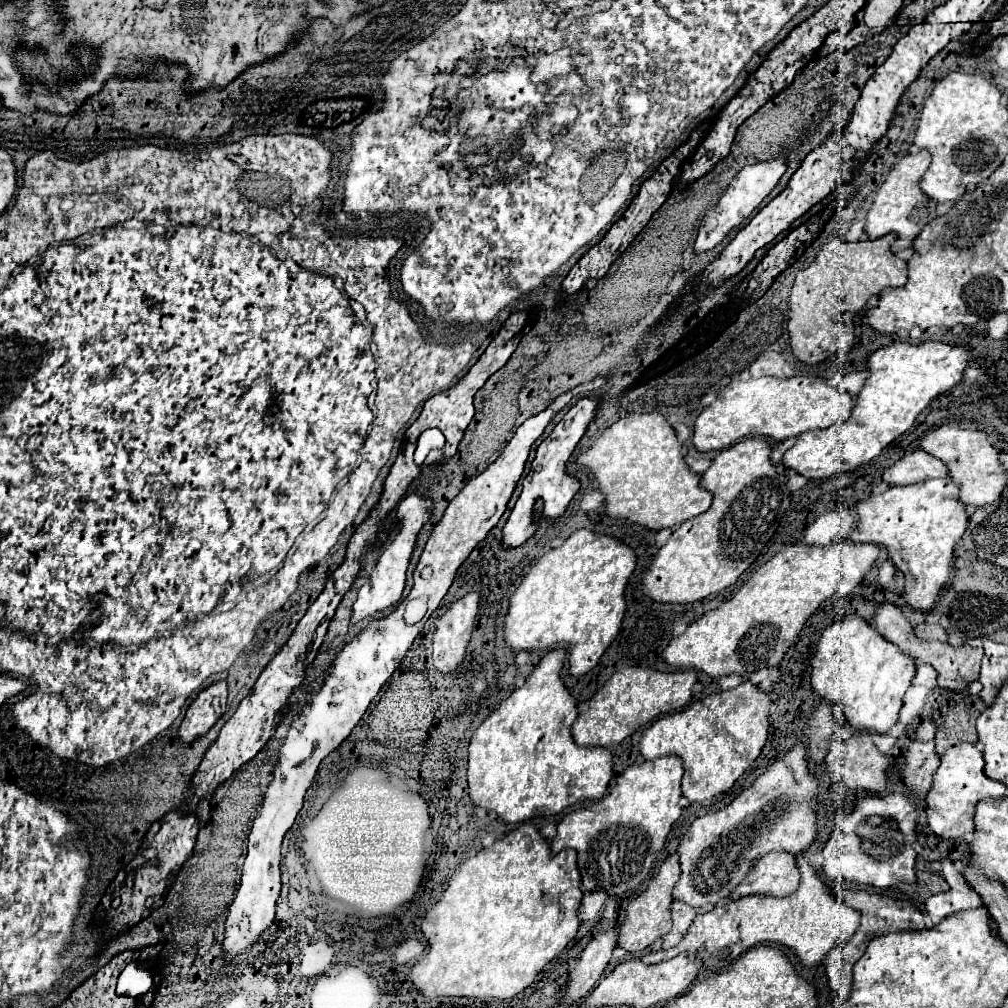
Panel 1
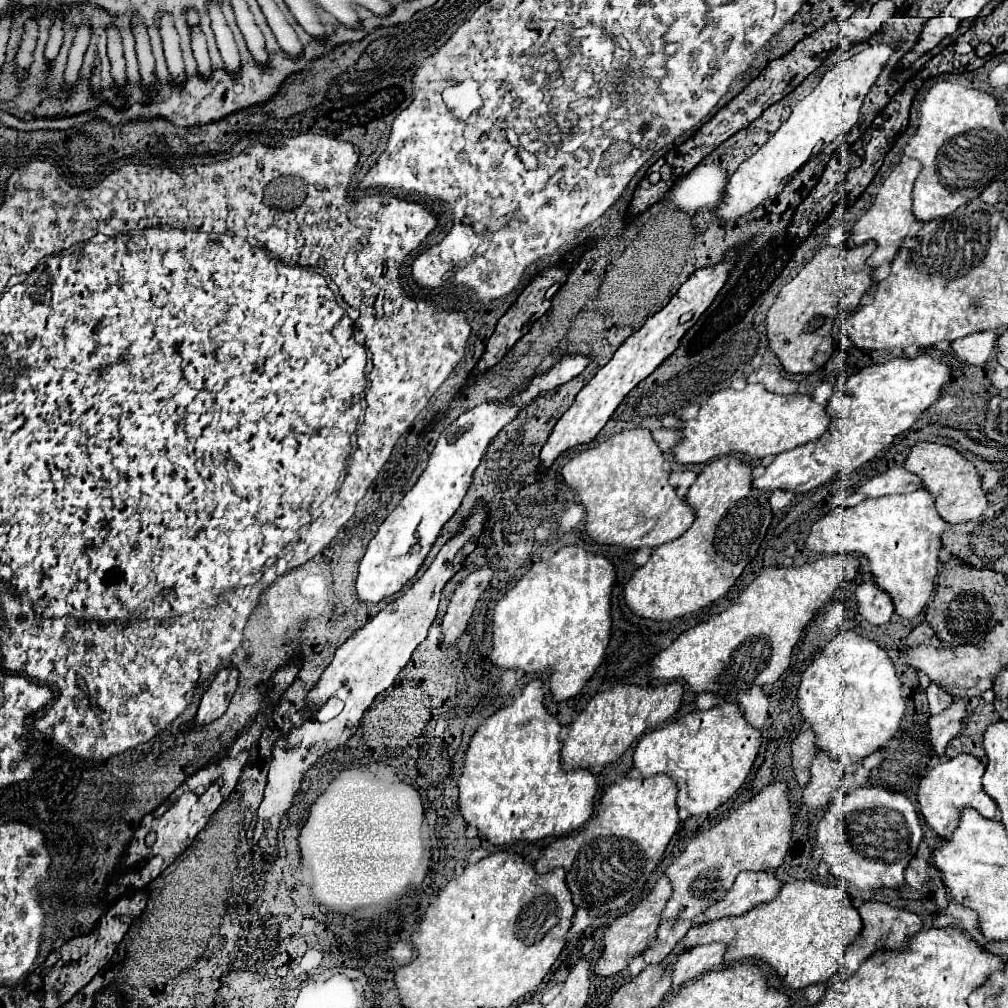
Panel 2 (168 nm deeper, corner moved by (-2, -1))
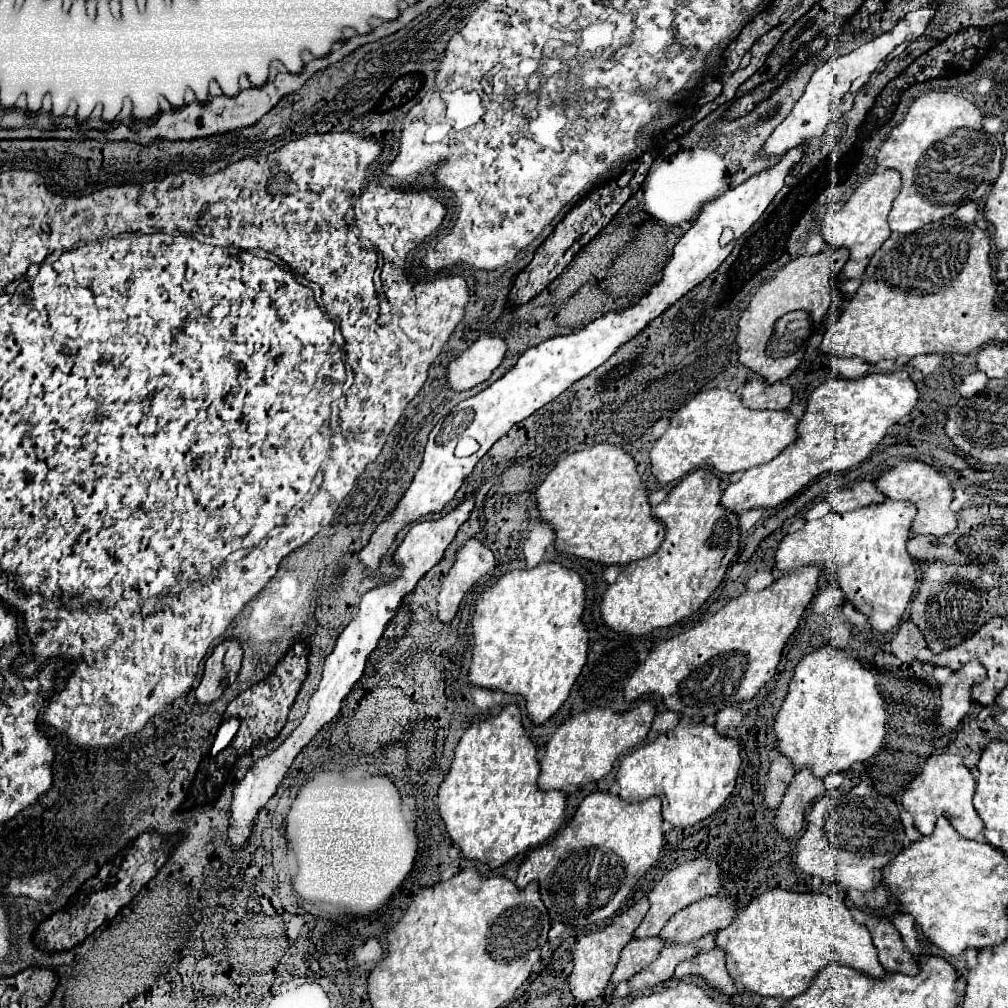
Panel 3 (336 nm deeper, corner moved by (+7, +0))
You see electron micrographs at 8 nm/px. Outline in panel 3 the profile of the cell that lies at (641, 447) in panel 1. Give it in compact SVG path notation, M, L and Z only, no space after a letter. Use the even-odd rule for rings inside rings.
M598 443L588 449L570 453L566 459L558 461L558 465L546 475L534 495L540 519L548 523L556 533L554 547L560 553L570 553L602 565L624 567L632 561L652 555L664 539L664 527L652 517L646 489L642 487L642 479L636 473L636 461L616 445Z

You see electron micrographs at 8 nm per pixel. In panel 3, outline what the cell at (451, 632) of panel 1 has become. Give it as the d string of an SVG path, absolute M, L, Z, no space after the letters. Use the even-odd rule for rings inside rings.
M470 537L456 553L456 563L442 581L438 593L438 619L448 623L454 619L466 591L484 577L494 565L494 553L478 537Z

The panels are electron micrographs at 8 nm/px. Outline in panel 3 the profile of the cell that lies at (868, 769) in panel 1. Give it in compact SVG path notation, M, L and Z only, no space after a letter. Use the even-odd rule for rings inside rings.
M802 769L794 775L786 787L782 803L776 811L776 829L784 839L792 839L804 825L806 809L824 795L824 781L814 777L810 769Z

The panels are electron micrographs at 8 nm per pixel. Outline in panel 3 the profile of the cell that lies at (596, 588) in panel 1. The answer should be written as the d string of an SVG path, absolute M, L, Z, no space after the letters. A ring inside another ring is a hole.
M540 563L528 571L510 571L486 589L476 603L472 619L472 663L468 683L482 689L496 689L510 695L522 695L528 717L540 725L554 715L578 679L588 653L588 631L580 617L584 611L584 581L572 569L558 563Z

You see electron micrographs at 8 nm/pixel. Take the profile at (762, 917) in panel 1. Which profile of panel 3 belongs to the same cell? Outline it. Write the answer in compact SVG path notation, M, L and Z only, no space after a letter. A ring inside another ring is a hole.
M784 889L766 891L758 895L746 909L742 909L730 927L718 931L716 945L726 951L726 969L730 977L748 991L762 997L792 999L802 995L816 973L820 973L820 969L828 967L830 963L848 965L874 979L886 975L884 967L880 967L876 959L876 947L872 945L866 925L854 921L846 905L828 897L826 893L792 893Z

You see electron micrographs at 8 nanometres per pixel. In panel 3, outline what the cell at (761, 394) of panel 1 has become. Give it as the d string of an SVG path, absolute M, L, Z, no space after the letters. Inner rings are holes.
M704 389L670 417L668 429L654 443L650 451L652 475L656 483L666 485L702 467L726 475L752 469L772 461L796 439L796 423L798 419L790 411L752 411L726 389Z

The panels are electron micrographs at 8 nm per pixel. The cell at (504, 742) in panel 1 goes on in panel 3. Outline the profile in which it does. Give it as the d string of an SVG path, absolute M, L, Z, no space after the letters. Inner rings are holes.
M508 705L498 717L476 723L464 731L460 743L456 745L450 771L440 783L436 801L444 827L452 843L462 851L464 857L482 861L490 869L496 869L510 861L514 855L542 845L560 829L566 809L566 797L562 791L540 791L536 785L538 775L540 765L536 761L536 747L522 729L520 711L516 705Z

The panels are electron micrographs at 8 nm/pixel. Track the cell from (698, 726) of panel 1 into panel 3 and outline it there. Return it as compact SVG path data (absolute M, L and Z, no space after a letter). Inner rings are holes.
M682 723L652 743L640 745L622 757L616 781L626 803L660 797L662 819L678 829L690 827L716 813L736 785L740 769L740 745L720 737L712 725Z

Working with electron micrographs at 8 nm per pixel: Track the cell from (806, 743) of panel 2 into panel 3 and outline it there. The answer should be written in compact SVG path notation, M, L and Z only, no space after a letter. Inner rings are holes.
M778 755L768 771L768 781L764 789L764 805L770 809L776 809L780 805L780 799L788 787L788 783L794 777L794 769L790 767L790 761L782 755Z

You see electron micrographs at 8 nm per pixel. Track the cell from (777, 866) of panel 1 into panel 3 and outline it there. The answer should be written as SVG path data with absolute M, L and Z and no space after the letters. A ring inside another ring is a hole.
M708 897L672 915L670 921L658 933L658 937L664 939L666 943L676 945L692 943L708 933L728 927L734 913L736 913L736 899Z

